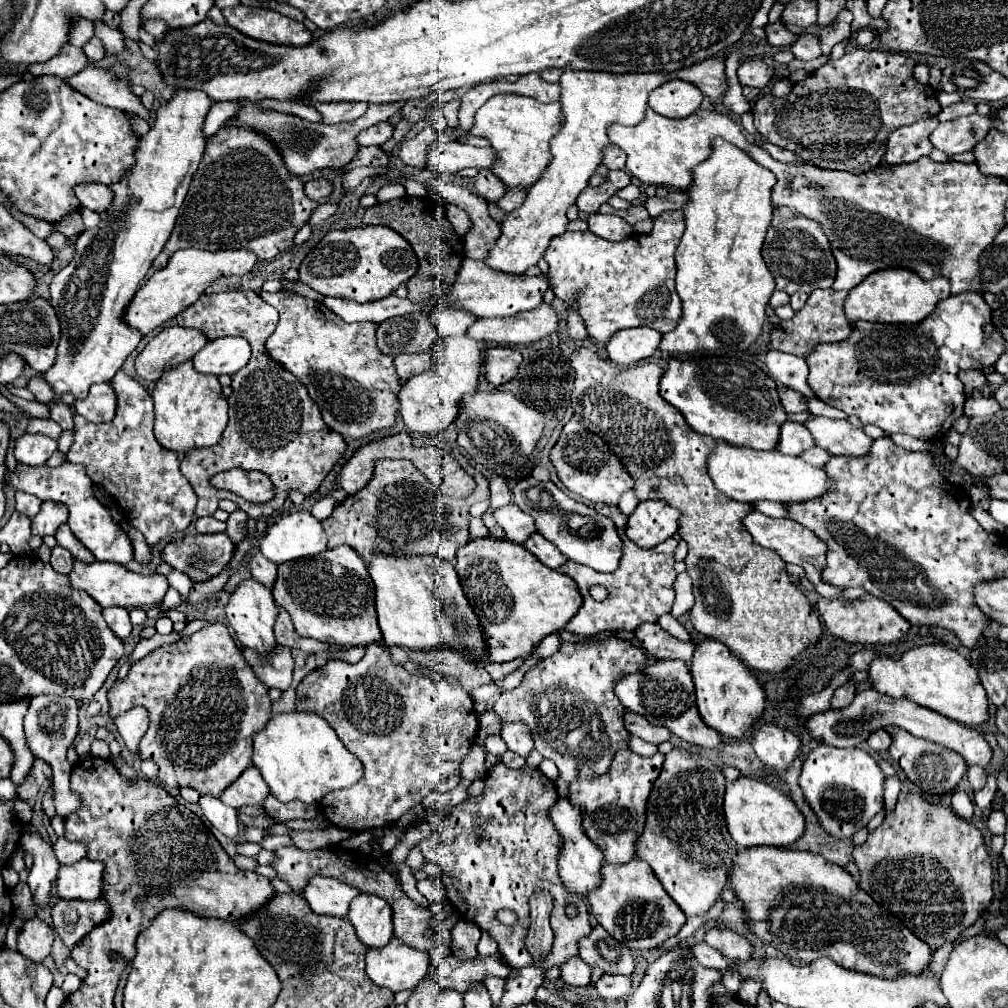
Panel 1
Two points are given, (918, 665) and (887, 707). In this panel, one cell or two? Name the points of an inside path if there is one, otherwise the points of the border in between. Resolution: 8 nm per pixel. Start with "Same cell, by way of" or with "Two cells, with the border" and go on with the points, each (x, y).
Two cells, with the border (870, 684), (871, 687), (878, 689), (881, 693), (886, 693), (892, 698), (911, 700), (934, 711)

